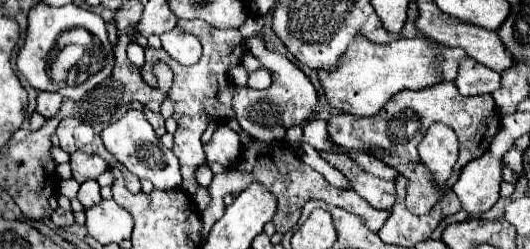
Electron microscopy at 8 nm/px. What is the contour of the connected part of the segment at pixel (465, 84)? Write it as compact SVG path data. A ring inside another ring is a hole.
M464 59L458 67L458 77L454 79L456 87L462 95L480 95L480 93L494 93L500 87L500 73L490 71L488 67Z

